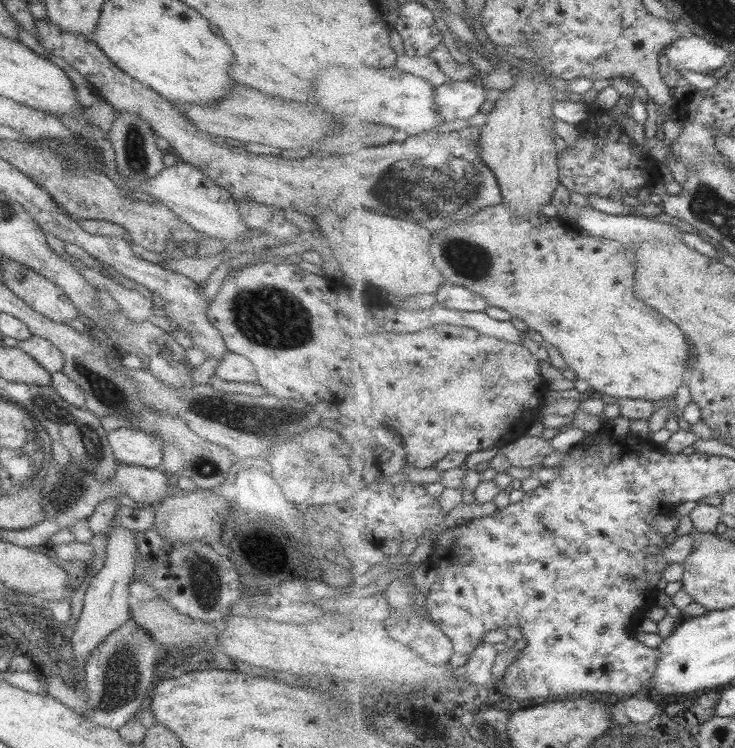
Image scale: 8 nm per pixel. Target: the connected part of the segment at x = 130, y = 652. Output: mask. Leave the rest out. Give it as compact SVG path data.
M129 618L121 626L115 627L93 650L90 650L83 665L84 683L86 685L81 688L81 692L86 693L88 697L85 700L86 710L79 713L81 718L91 722L93 726L111 728L115 731L131 720L138 713L138 709L145 706L151 692L153 686L151 678L153 678L154 669L158 667L156 664L157 646L159 644L156 644L150 634Z

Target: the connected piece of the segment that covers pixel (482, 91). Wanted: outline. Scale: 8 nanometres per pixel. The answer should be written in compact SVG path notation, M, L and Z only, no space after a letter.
M473 78L435 87L436 111L440 120L451 122L477 116L484 105L486 90L481 83L475 84Z

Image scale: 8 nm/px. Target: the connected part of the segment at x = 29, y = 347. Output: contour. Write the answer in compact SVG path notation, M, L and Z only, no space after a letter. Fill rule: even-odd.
M31 335L25 340L18 341L16 346L25 354L28 354L47 373L51 374L62 371L64 359L61 351L55 348L48 340Z

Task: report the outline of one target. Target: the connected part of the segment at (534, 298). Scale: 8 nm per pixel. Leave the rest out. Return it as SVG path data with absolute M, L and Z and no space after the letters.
M503 200L497 206L488 206L481 210L480 213L465 219L465 222L451 224L432 234L431 242L431 259L435 267L441 271L444 280L463 286L475 294L483 297L489 303L489 307L497 307L507 311L511 316L515 316L523 321L526 326L537 331L542 338L551 343L559 350L566 365L568 365L578 376L578 379L586 381L591 391L599 394L606 394L618 398L640 398L648 401L663 400L675 396L675 392L681 388L681 384L687 383L688 376L693 364L697 362L691 346L687 343L684 332L679 330L671 320L663 318L657 314L653 308L645 306L635 297L635 257L629 253L629 248L619 242L608 240L599 236L593 236L591 233L582 230L576 223L569 218L563 219L558 215L547 217L542 213L525 213L520 215L517 211L512 211L510 206Z

